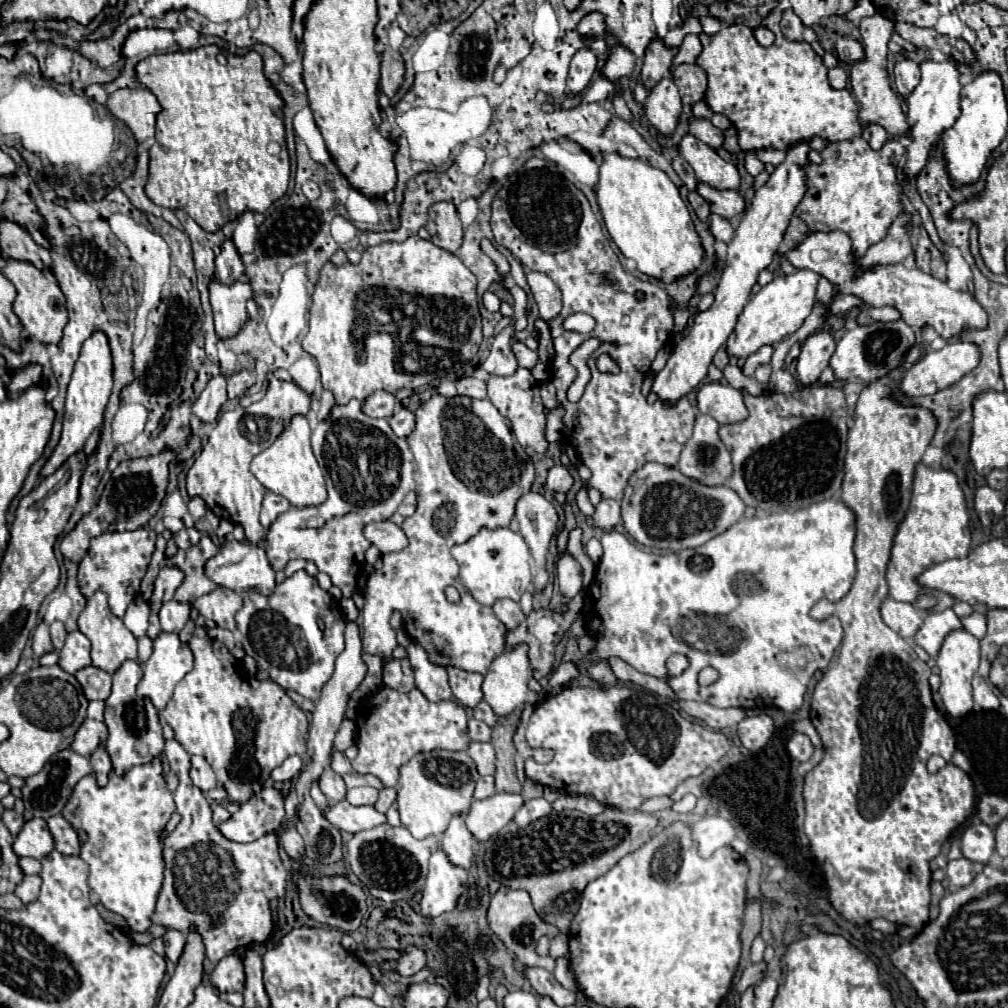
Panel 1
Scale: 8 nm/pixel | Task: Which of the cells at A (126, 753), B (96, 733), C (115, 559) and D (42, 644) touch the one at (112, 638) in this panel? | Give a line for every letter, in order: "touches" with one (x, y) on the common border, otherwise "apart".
A: touches (122, 663)
B: apart
C: touches (107, 603)
D: apart

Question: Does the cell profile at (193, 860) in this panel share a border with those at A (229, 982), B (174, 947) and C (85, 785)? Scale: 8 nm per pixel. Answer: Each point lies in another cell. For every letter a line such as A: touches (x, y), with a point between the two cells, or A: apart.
A: touches (223, 957)
B: touches (176, 929)
C: touches (162, 876)

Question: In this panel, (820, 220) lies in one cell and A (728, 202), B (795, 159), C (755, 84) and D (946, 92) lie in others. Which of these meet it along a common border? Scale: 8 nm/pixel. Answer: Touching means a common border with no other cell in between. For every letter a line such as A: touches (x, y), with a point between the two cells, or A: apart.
A: apart
B: touches (797, 204)
C: touches (845, 139)
D: touches (905, 149)

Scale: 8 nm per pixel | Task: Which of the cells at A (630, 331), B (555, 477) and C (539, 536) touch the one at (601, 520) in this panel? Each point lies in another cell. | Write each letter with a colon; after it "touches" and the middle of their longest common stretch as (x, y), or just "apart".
A: touches (611, 499)
B: apart
C: apart

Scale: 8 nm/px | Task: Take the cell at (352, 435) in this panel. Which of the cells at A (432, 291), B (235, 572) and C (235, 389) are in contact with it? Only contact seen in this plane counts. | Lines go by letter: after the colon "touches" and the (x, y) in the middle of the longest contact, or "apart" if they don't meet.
A: touches (349, 400)
B: touches (267, 558)
C: apart

